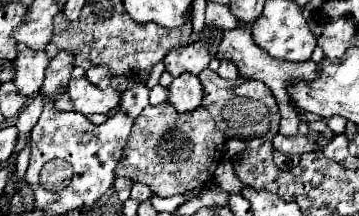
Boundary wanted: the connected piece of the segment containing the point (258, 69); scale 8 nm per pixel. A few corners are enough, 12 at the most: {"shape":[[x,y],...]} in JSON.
{"shape":[[250,26],[226,30],[216,58],[264,82],[280,106],[280,134],[298,132],[288,88],[320,76],[320,64],[268,58]]}

